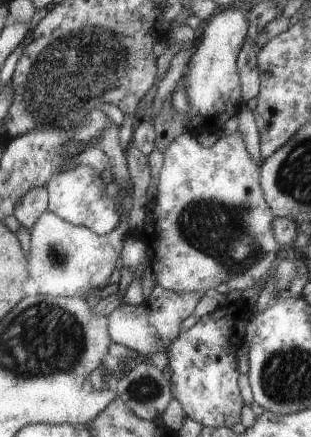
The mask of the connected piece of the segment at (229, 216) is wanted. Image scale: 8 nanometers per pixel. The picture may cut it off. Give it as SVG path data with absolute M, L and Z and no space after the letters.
M238 130L233 131L231 135L218 139L215 145L209 147L209 149L199 144L199 141L197 141L196 138L197 136L193 133L185 131L182 135L179 135L169 147L167 147L167 150L163 155L163 170L159 179L160 192L153 199L150 199L144 224L141 227L137 227L133 233L129 232L128 234L143 238L148 243L149 257L151 257L149 266L151 267L151 270L153 270L153 274L155 274L158 284L165 290L174 290L175 292L206 291L214 289L222 283L226 283L230 285L230 290L243 291L246 288L254 287L257 283L261 282L261 279L265 279L267 275L269 276L280 258L289 252L286 251L274 237L274 216L271 209L267 206L260 183L260 162L254 161L247 152L245 141L243 141L241 133Z

